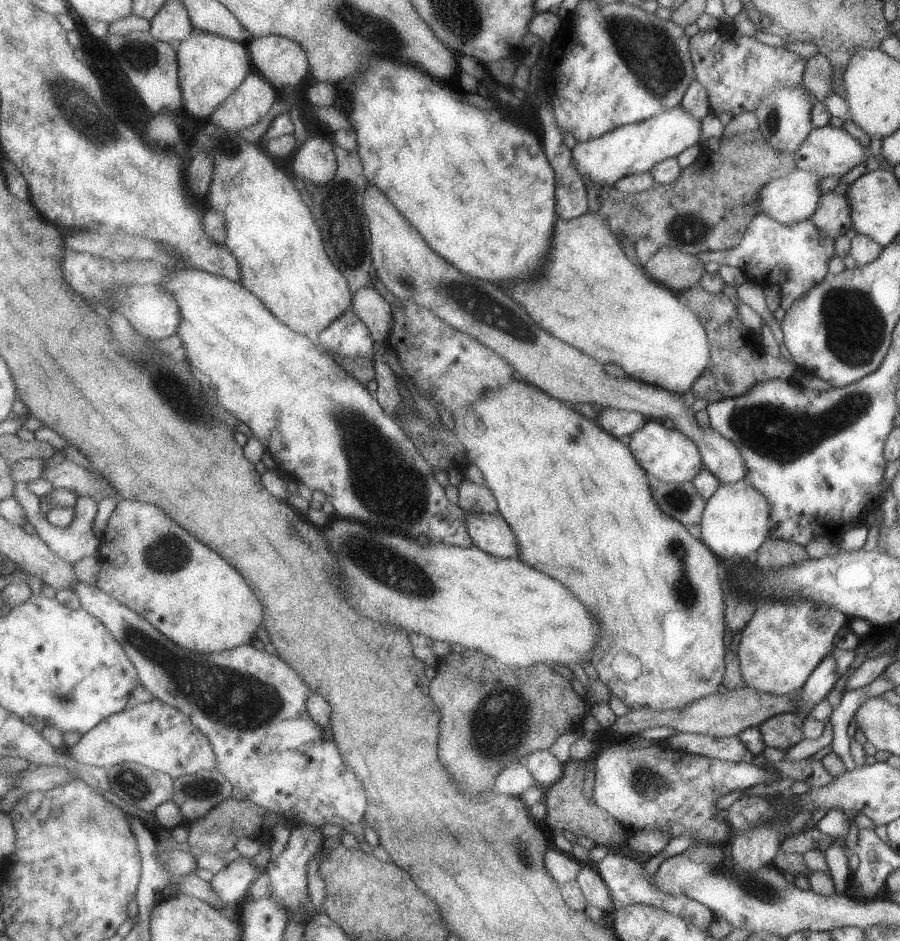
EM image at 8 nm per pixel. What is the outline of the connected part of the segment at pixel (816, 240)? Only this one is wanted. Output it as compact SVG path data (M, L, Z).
M758 213L749 222L744 238L737 247L725 251L701 252L697 257L704 265L716 262L720 266L736 266L748 280L764 288L776 282L781 290L781 307L788 311L797 298L824 280L829 273L828 262L834 255L835 239L823 235L810 219L785 225L770 215Z

